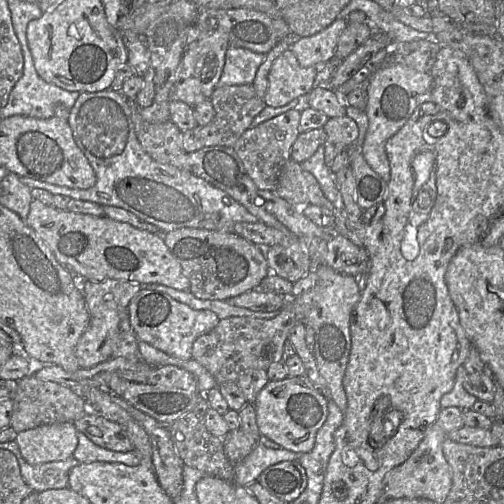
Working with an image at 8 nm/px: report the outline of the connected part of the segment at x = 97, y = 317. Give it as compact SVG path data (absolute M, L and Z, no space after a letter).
M106 279L81 280L79 286L90 314L90 325L80 337L75 354L80 368L91 368L113 357L120 321L127 312L129 302L143 285L133 281Z

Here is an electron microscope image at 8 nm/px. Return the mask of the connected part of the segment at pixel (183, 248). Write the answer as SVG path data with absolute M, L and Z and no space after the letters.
M180 228L163 235L171 253L189 280L189 292L203 300L227 300L256 289L268 275L269 267L261 248L231 232Z

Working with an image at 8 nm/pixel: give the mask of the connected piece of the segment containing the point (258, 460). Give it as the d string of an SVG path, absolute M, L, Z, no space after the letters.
M257 443L251 453L234 465L233 483L247 487L256 482L259 475L268 467L284 461L297 461L298 454L286 449L271 449Z

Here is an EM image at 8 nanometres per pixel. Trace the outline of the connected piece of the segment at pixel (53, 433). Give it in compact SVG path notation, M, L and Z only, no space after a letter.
M70 422L46 424L18 432L14 441L24 460L38 465L72 457L78 444L77 433Z

